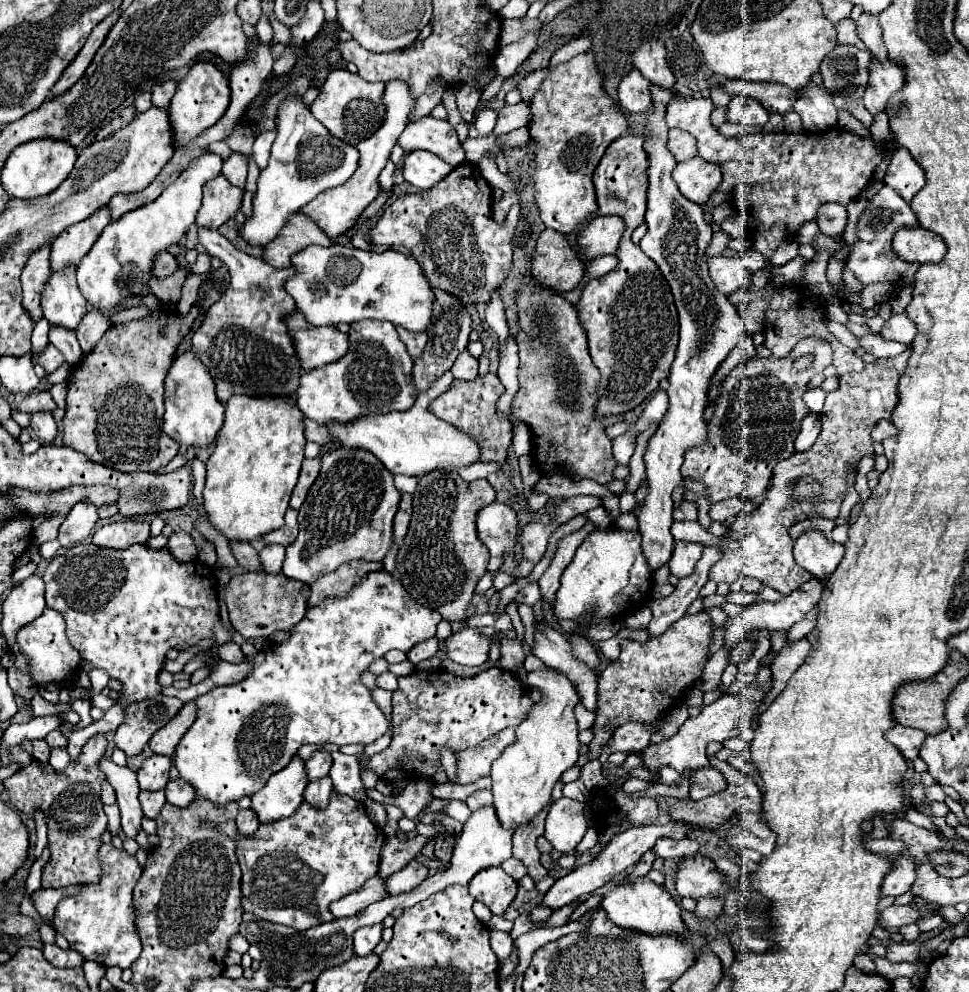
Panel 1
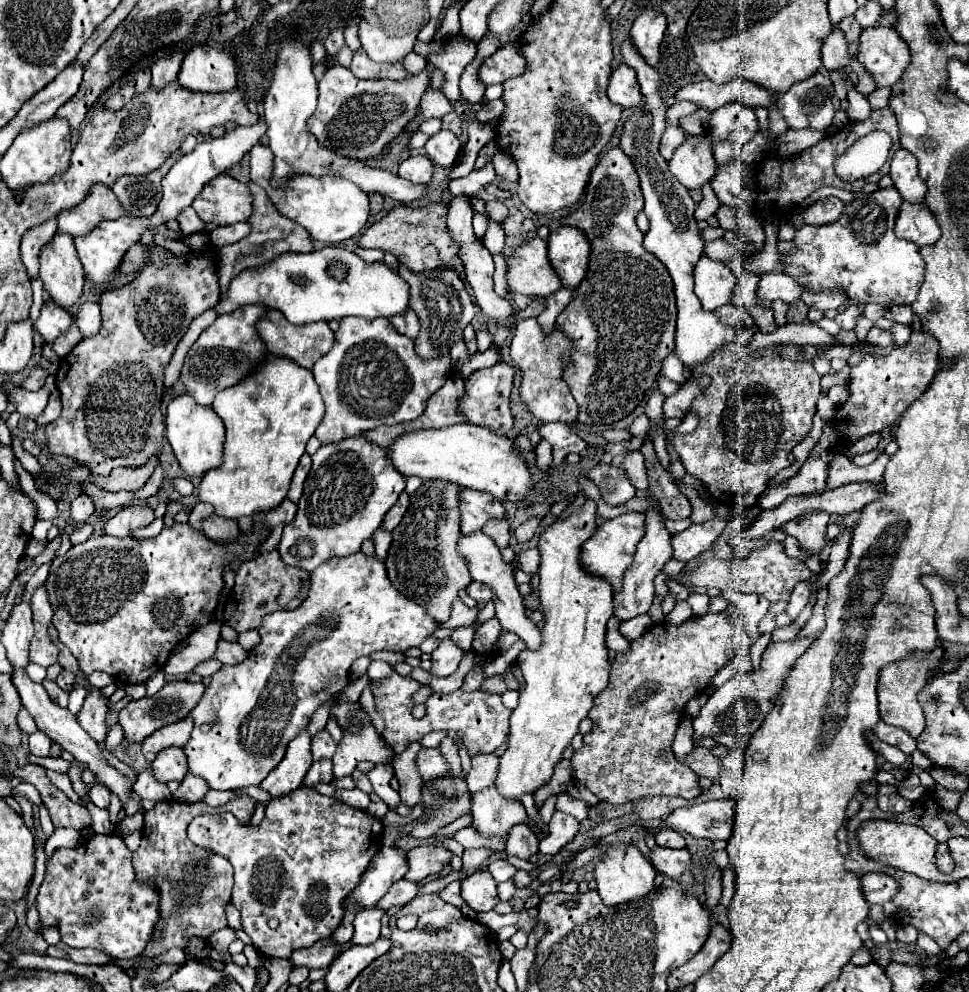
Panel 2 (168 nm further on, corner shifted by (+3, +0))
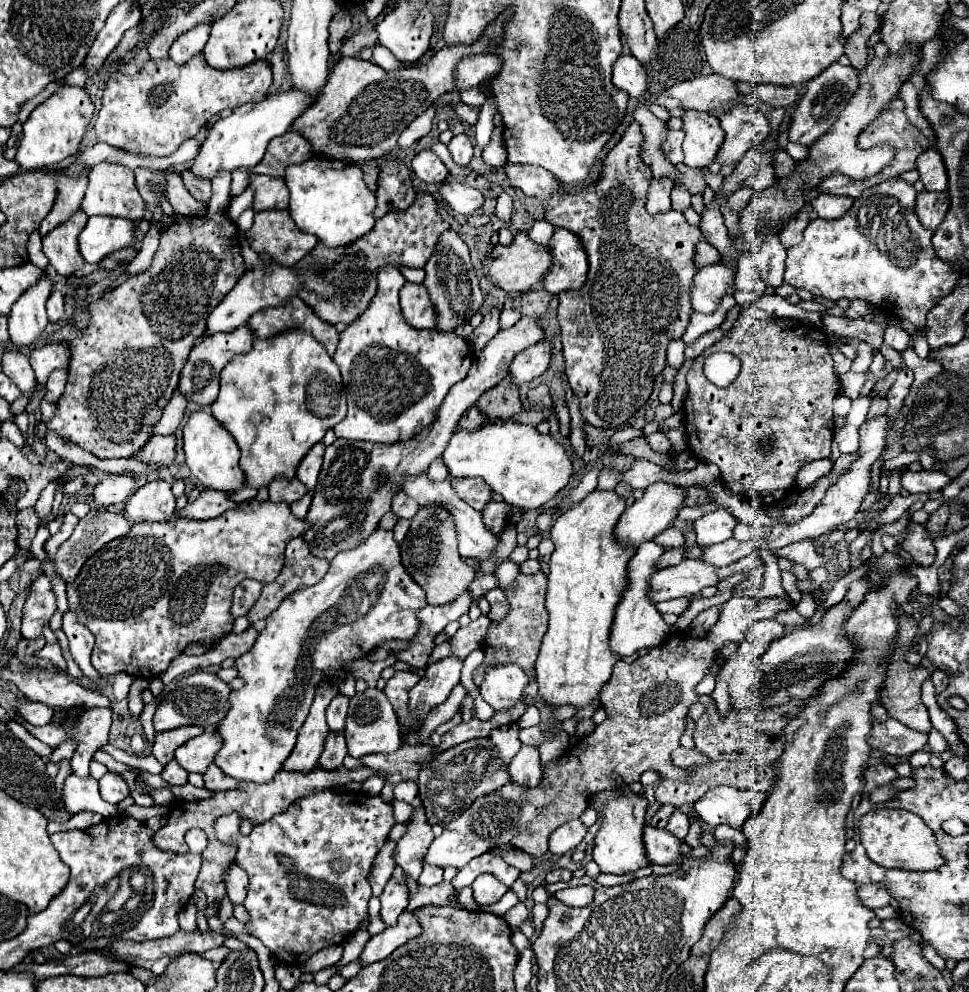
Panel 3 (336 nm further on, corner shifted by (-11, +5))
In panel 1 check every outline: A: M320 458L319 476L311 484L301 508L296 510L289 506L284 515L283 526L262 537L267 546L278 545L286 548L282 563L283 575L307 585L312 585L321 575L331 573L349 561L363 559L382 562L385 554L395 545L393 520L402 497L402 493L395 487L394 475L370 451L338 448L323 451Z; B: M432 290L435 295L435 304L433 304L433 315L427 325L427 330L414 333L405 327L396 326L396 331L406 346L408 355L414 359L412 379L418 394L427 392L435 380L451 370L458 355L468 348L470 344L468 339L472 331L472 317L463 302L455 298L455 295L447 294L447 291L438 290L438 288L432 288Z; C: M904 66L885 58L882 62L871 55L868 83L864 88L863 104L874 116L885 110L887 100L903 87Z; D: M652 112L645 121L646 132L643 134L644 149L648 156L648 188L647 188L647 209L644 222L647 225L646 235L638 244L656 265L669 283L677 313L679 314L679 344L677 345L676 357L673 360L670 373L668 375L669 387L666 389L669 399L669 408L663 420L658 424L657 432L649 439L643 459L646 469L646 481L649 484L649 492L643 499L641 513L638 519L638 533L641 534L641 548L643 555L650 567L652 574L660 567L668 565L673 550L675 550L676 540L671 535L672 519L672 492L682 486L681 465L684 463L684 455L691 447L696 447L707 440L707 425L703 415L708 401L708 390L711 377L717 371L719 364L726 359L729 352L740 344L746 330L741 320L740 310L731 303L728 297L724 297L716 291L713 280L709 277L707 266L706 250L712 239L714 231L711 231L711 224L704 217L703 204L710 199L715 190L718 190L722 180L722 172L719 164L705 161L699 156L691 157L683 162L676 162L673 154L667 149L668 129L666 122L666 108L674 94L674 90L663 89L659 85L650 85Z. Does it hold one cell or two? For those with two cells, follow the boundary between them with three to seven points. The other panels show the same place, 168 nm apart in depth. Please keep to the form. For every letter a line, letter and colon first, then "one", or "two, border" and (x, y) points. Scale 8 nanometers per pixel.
A: two, border (298, 510), (297, 533), (294, 540), (285, 547)
B: two, border (426, 331), (426, 343), (422, 352), (414, 359)
C: one
D: two, border (676, 162), (671, 172), (672, 178), (682, 194), (701, 206)

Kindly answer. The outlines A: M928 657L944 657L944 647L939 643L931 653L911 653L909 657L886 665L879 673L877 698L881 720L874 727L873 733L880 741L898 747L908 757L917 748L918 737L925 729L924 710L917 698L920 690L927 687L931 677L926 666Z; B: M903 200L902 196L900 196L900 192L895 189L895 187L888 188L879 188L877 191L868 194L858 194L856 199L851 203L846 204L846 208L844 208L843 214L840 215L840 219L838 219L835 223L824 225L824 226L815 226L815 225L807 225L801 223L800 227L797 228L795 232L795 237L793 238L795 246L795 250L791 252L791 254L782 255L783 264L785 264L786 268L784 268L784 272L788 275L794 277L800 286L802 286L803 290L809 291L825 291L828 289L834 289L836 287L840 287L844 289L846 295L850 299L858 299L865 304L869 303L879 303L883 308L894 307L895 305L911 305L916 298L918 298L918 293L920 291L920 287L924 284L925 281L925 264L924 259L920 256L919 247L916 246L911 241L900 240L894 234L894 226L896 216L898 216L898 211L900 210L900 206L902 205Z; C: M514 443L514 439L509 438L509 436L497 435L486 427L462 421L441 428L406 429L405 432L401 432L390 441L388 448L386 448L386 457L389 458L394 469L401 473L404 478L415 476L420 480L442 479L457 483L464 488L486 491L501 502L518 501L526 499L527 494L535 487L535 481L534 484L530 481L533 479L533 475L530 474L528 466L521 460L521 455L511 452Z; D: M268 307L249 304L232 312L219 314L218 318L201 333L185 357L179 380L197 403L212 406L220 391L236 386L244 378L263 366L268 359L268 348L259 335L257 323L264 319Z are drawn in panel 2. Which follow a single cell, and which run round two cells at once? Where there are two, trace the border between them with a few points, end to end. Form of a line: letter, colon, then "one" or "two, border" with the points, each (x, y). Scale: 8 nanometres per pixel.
A: two, border (881, 720), (898, 726), (916, 740)
B: one
C: one
D: one

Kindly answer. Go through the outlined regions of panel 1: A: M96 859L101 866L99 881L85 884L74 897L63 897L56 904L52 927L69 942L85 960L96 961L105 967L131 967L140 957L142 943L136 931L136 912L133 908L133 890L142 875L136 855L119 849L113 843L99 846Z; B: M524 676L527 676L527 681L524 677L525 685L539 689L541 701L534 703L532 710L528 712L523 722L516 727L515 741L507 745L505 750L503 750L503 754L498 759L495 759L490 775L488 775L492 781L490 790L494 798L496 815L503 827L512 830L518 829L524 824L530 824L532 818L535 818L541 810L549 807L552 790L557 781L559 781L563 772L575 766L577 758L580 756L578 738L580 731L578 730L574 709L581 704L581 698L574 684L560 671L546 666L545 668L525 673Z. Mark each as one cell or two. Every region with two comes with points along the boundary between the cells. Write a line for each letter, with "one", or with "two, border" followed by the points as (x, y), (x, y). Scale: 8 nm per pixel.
A: one
B: one

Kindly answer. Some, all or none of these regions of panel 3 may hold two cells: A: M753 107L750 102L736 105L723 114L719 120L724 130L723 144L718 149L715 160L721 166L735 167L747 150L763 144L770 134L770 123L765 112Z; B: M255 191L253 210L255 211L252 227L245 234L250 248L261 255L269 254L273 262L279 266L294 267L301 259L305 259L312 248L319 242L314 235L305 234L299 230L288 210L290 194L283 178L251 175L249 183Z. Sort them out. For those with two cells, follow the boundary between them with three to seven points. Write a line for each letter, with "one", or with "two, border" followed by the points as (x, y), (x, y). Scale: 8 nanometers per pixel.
A: one
B: two, border (287, 209), (264, 208), (255, 211)

